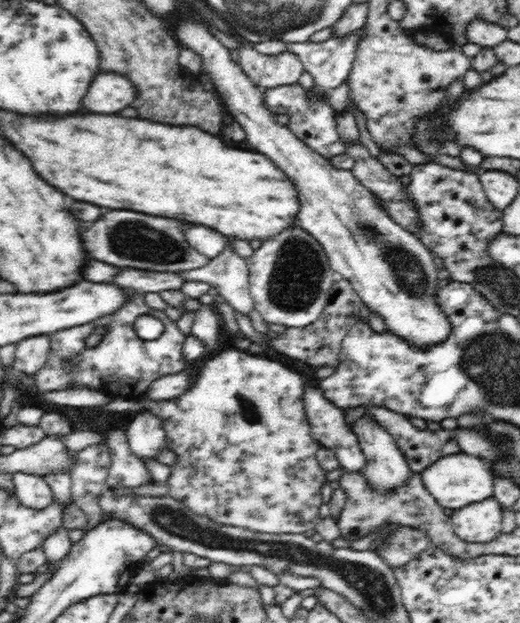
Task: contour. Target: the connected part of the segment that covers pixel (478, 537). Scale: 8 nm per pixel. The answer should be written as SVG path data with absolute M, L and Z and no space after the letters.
M495 497L464 506L450 517L455 534L465 542L486 543L502 532L501 504Z

